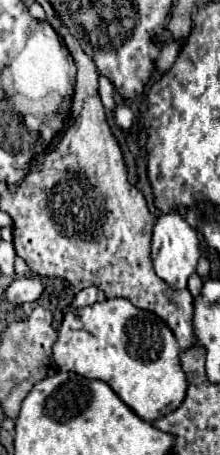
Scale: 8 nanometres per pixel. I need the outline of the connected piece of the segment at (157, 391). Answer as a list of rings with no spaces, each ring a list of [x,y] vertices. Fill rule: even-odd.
[[[125,298],[97,302],[87,308],[69,308],[59,328],[59,338],[53,344],[53,360],[63,372],[75,372],[85,378],[107,382],[113,392],[145,422],[155,422],[159,416],[171,414],[185,400],[187,380],[179,364],[179,348],[173,332],[153,312],[135,308]]]

